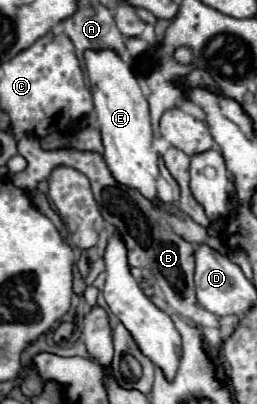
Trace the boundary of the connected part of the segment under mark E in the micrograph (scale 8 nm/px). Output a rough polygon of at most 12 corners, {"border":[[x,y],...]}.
{"border":[[112,50],[86,70],[104,160],[118,184],[156,196],[148,102]]}

